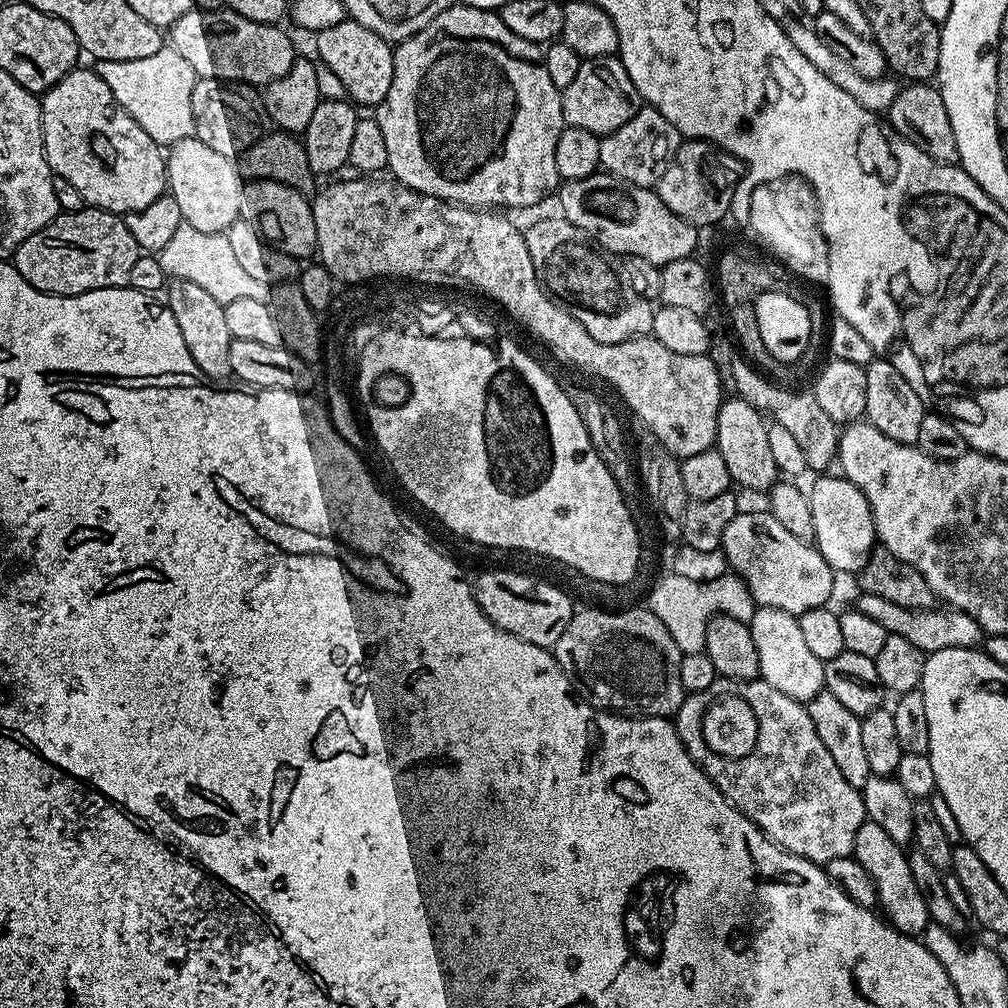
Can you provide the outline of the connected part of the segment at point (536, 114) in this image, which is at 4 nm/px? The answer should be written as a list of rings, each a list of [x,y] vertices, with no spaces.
[[[462,2],[453,3],[451,8],[442,10],[442,14],[438,14],[438,18],[434,18],[422,30],[415,32],[408,40],[399,41],[399,43],[395,45],[392,61],[394,62],[394,78],[390,82],[390,90],[386,90],[386,98],[382,98],[382,102],[375,105],[374,119],[378,122],[378,126],[382,126],[382,134],[386,141],[387,171],[391,173],[399,183],[414,189],[415,192],[421,192],[427,196],[437,196],[439,200],[447,200],[457,206],[498,206],[494,204],[502,204],[506,208],[528,208],[531,204],[536,204],[539,200],[546,199],[551,192],[553,195],[553,193],[557,191],[561,179],[558,174],[558,166],[554,166],[554,150],[558,146],[558,138],[561,132],[563,132],[566,127],[564,115],[562,114],[562,102],[560,101],[561,89],[556,88],[554,82],[550,82],[550,74],[546,74],[544,54],[541,45],[532,44],[526,38],[518,38],[518,34],[514,34],[514,30],[510,30],[506,26],[506,22],[502,22],[499,11],[466,6]]]

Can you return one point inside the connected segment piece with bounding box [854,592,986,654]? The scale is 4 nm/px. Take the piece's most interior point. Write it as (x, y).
(931, 629)

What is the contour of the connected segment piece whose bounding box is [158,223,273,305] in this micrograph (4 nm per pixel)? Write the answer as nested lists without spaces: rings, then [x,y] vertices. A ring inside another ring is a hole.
[[[183,223],[174,233],[174,238],[162,246],[158,257],[165,277],[194,282],[197,286],[202,286],[202,290],[207,290],[213,298],[218,298],[220,304],[226,305],[238,298],[268,300],[272,295],[273,285],[252,277],[234,259],[228,237],[223,232],[194,230],[194,226]]]

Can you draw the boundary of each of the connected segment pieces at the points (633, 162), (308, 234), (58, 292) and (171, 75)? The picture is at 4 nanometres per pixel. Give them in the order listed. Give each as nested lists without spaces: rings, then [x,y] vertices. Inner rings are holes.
[[[641,106],[634,114],[634,118],[626,122],[626,126],[618,126],[618,130],[601,139],[600,168],[634,186],[655,189],[662,174],[666,174],[666,166],[670,166],[681,143],[680,131],[670,126],[670,122],[662,118],[657,108]]]
[[[253,180],[245,183],[240,215],[246,222],[250,222],[250,226],[254,226],[272,247],[286,254],[305,258],[304,256],[316,252],[312,205],[309,197],[295,192],[293,188],[269,180]]]
[[[85,206],[77,212],[61,211],[49,224],[42,226],[30,238],[19,244],[14,253],[14,263],[18,274],[30,282],[40,292],[49,292],[52,296],[77,296],[99,288],[122,288],[130,278],[130,269],[142,250],[138,242],[134,242],[134,234],[124,225],[123,219],[115,212],[107,212],[101,208]]]
[[[170,46],[162,47],[158,54],[150,54],[150,58],[134,58],[126,62],[113,60],[95,61],[94,71],[110,86],[110,94],[154,138],[161,146],[171,146],[182,138],[194,133],[194,110],[192,95],[198,79],[196,71]]]

